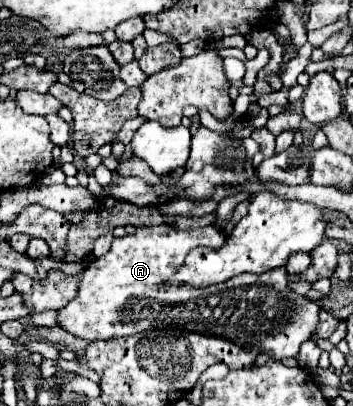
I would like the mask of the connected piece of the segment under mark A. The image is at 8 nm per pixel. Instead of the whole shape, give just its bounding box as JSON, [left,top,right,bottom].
[56,225,320,361]

